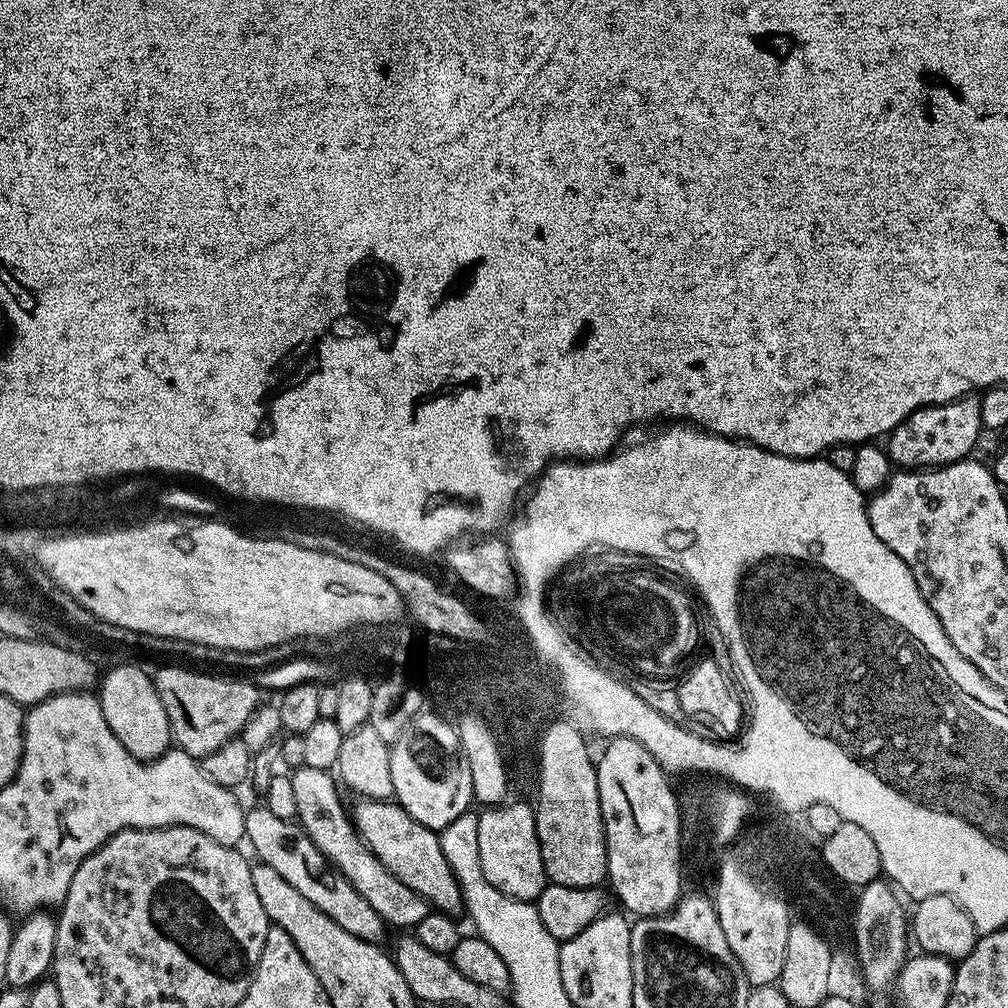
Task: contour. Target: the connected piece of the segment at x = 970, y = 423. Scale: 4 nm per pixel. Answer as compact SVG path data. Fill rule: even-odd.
M969 394L952 400L949 404L931 404L914 410L886 437L888 459L900 470L942 468L973 455L982 435L982 410L980 401Z

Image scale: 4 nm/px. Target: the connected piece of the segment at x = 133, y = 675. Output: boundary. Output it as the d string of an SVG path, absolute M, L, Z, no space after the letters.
M120 664L108 673L103 673L99 681L98 699L102 714L106 714L106 723L114 730L114 738L134 754L139 760L157 760L163 752L173 747L170 718L166 718L166 706L158 698L155 679L148 676L136 664Z

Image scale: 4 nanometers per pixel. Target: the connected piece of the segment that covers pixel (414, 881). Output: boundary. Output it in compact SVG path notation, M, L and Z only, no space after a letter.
M387 800L355 801L354 823L356 831L364 840L364 844L410 890L420 895L435 911L449 914L465 911L464 895L460 892L458 882L450 870L450 862L446 862L446 854L442 854L439 835L433 829L422 826L399 804Z

